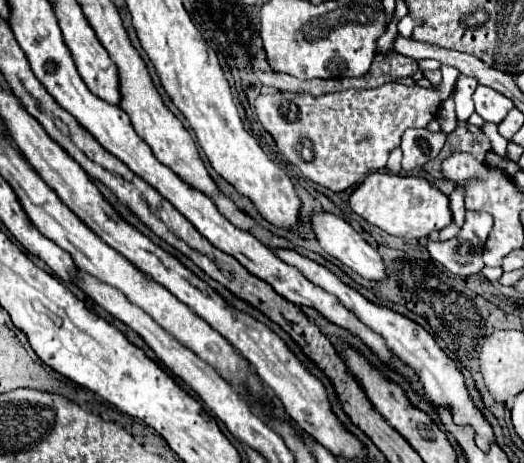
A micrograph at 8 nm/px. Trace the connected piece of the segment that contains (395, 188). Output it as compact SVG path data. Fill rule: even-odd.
M390 171L370 173L350 195L350 207L368 223L402 239L428 237L432 231L440 231L454 221L448 195L436 189L426 177L416 175L402 177Z

